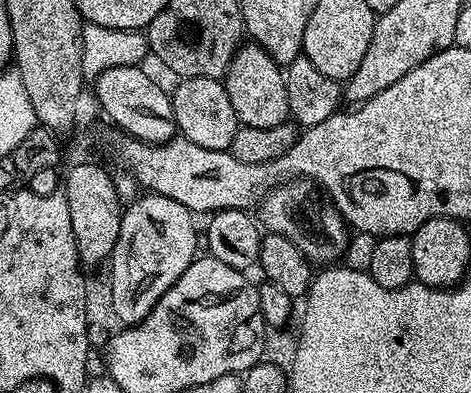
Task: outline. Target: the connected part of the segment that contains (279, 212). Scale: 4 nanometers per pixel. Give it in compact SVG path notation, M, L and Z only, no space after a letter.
M294 179L276 185L262 201L259 202L259 221L268 232L283 235L291 239L299 251L311 263L337 263L344 258L345 249L349 246L350 226L341 218L341 212L332 201L312 181Z

